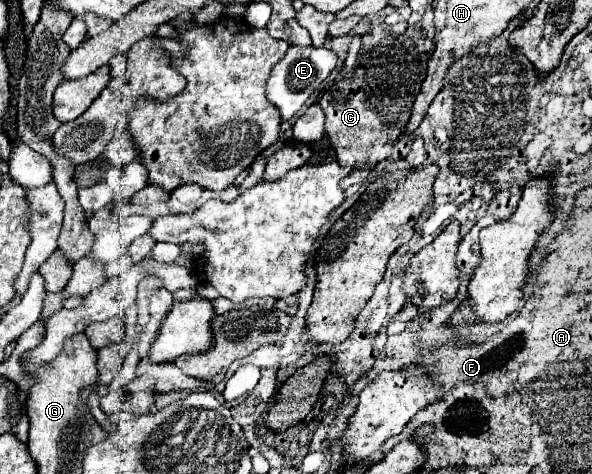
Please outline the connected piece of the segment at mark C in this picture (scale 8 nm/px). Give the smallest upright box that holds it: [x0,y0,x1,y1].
[318,24,434,168]

